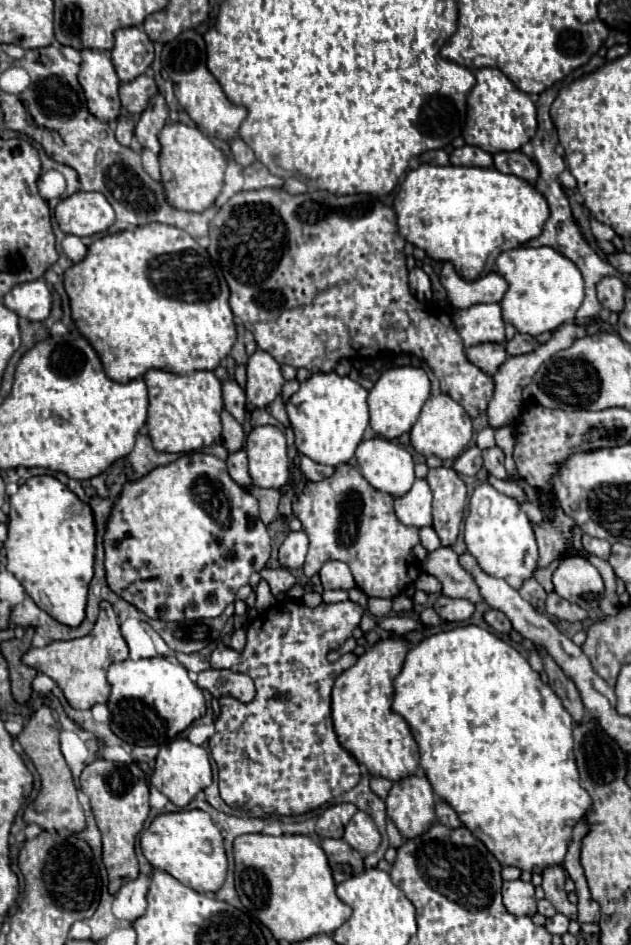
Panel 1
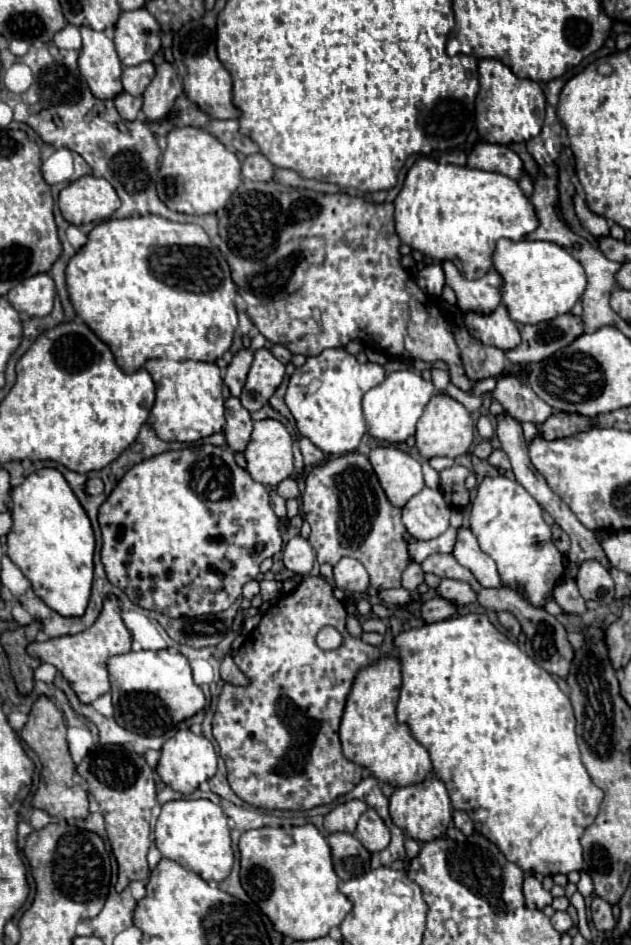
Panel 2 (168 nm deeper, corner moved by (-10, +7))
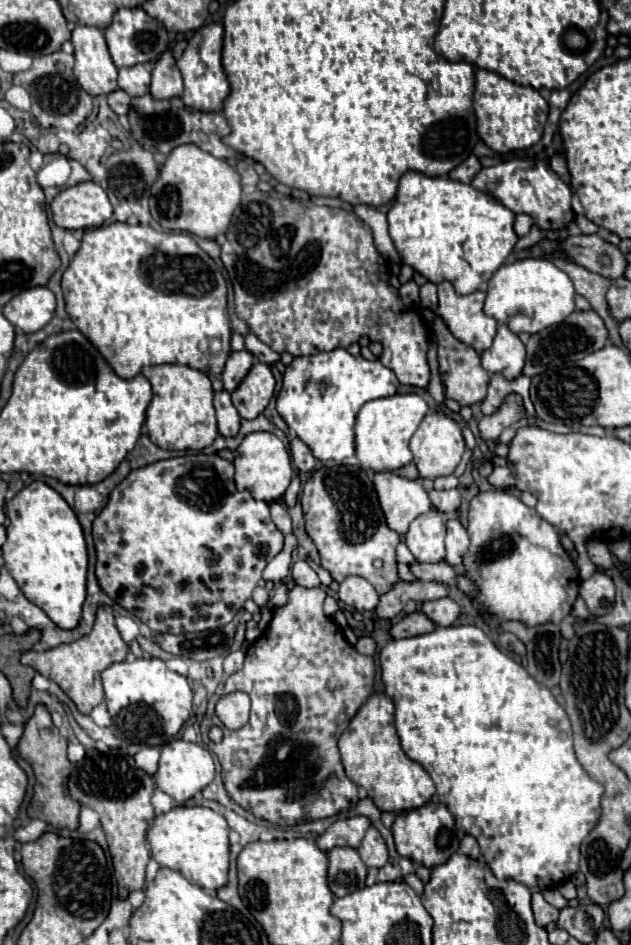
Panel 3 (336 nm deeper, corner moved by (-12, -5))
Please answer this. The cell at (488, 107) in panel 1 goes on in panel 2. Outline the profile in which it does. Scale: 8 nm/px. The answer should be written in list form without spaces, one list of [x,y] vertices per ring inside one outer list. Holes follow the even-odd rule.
[[[479,60],[479,94],[477,94],[477,132],[491,144],[525,142],[541,132],[545,116],[545,94],[529,78],[517,78],[499,60]]]

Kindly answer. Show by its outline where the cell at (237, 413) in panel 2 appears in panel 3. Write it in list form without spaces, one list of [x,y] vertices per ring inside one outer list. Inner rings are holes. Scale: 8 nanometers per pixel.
[[[227,390],[217,392],[215,394],[215,410],[217,410],[217,424],[219,424],[219,434],[225,438],[233,438],[237,436],[239,428],[241,428],[241,416],[237,412],[237,408],[231,402],[231,394]]]

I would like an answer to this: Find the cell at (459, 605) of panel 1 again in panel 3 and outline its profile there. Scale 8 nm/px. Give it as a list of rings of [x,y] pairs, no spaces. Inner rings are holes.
[[[413,612],[413,614],[403,616],[403,620],[391,628],[391,636],[393,638],[411,638],[411,636],[421,636],[425,632],[433,632],[433,628],[437,628],[437,624],[433,620],[429,620],[423,612]]]

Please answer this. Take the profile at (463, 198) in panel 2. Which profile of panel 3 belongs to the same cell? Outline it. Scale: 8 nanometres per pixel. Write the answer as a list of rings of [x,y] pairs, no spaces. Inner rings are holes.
[[[405,172],[401,176],[397,202],[387,212],[387,222],[389,236],[403,262],[419,274],[423,274],[433,284],[449,280],[455,286],[457,294],[471,294],[479,288],[481,282],[487,282],[493,276],[493,272],[507,260],[507,256],[519,240],[513,228],[515,214],[501,202],[497,202],[493,196],[475,190],[469,184],[441,176],[425,176],[421,172]]]

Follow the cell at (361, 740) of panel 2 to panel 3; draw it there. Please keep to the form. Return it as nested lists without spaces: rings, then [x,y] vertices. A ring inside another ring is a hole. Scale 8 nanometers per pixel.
[[[385,692],[371,694],[359,708],[339,738],[339,752],[345,774],[367,790],[381,812],[403,812],[427,804],[435,794],[435,784],[421,764],[407,758],[395,730],[395,704]]]

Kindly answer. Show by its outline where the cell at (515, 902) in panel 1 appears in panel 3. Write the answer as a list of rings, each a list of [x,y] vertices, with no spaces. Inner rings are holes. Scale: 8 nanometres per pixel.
[[[535,892],[535,894],[533,894],[533,914],[535,914],[535,922],[537,922],[539,926],[547,926],[549,922],[555,922],[555,920],[557,920],[559,910],[553,908],[553,906],[549,906],[549,904],[543,900],[543,896],[541,896],[539,892]]]

